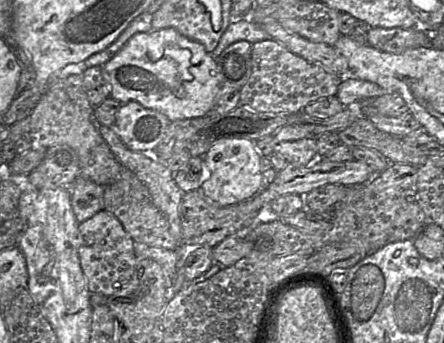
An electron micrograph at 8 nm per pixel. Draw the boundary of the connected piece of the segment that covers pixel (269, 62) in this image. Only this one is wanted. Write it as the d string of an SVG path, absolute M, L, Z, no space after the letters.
M274 39L252 44L252 71L241 88L240 104L250 110L295 114L320 98L334 96L342 78L289 51Z

